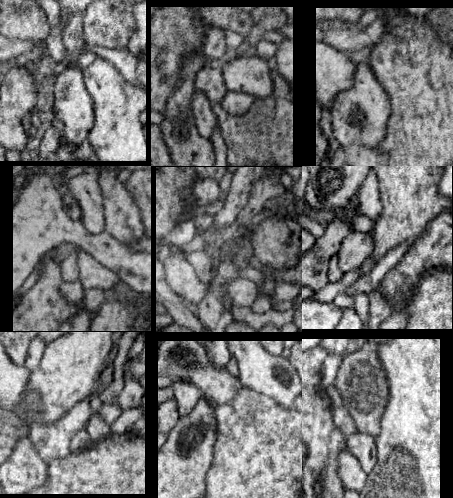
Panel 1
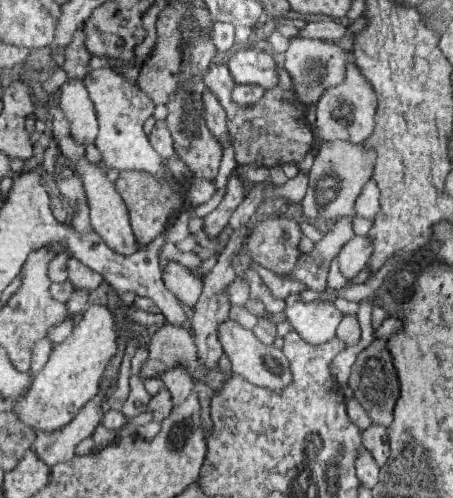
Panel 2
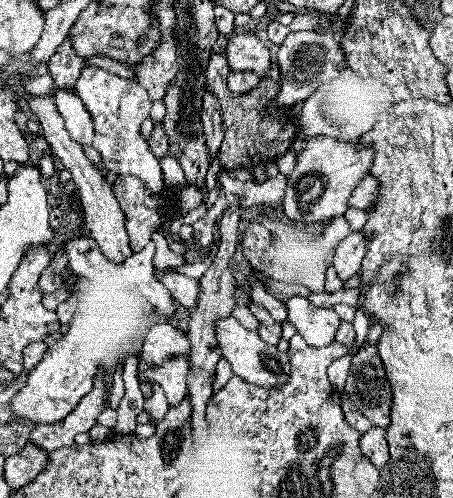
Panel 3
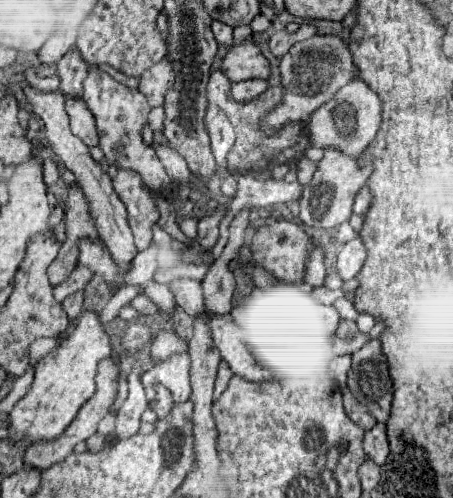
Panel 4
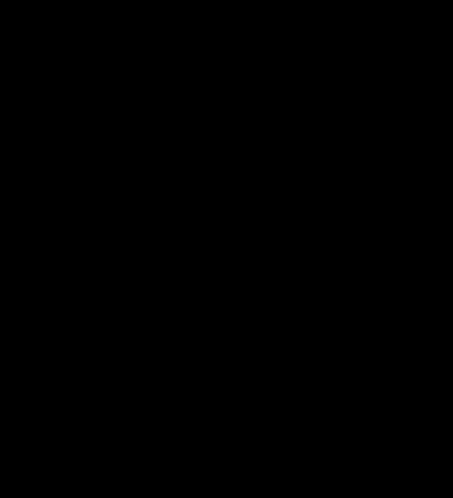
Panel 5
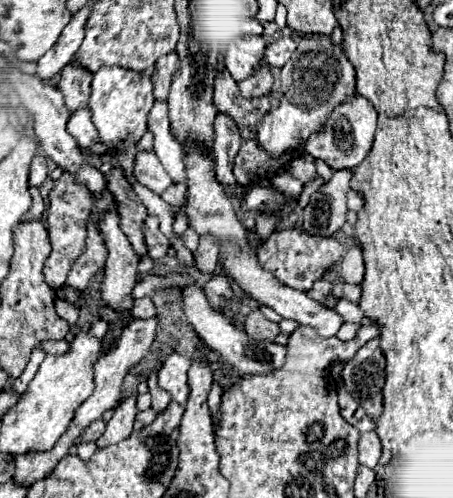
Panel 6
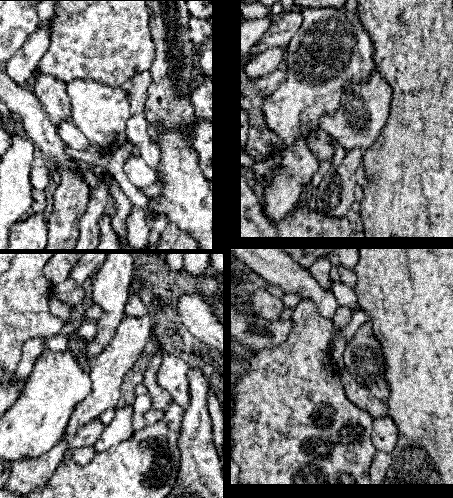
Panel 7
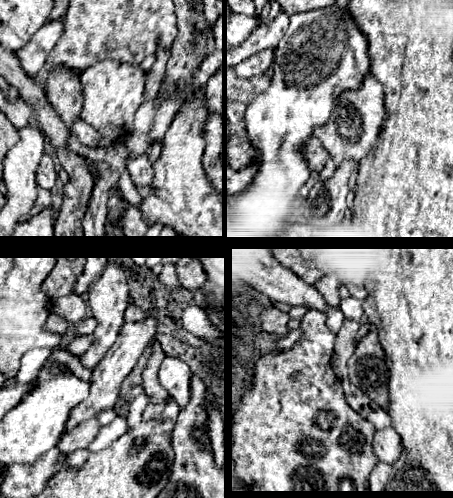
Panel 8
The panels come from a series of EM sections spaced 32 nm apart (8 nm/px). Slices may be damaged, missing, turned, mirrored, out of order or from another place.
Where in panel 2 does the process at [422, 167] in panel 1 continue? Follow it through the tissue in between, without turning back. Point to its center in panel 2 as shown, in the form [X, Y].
[400, 57]

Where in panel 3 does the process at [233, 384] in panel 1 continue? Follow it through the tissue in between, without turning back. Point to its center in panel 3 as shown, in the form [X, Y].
[164, 341]

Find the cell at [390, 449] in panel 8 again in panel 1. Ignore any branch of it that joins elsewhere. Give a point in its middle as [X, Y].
[364, 449]

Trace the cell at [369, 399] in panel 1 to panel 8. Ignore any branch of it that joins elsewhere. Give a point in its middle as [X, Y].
[368, 371]

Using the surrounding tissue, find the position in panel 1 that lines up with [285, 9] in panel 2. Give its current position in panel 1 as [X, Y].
[276, 16]

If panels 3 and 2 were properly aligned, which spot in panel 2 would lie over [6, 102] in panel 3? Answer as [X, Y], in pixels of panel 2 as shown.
[14, 101]

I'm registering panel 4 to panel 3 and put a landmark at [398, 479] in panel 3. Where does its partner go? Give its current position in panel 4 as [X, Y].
[397, 473]

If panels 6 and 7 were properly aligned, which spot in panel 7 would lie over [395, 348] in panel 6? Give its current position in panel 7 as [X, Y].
[390, 335]

